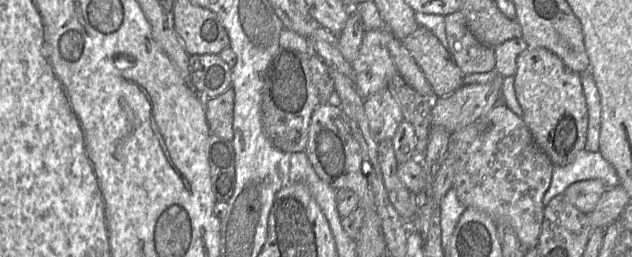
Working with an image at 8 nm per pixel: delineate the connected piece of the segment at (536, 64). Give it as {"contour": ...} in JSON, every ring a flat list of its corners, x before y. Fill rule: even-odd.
{"contour":[[527,48,517,58,514,89,522,108,522,119,538,147,554,166,570,164,584,149,588,129,581,75,568,69,551,51]]}

